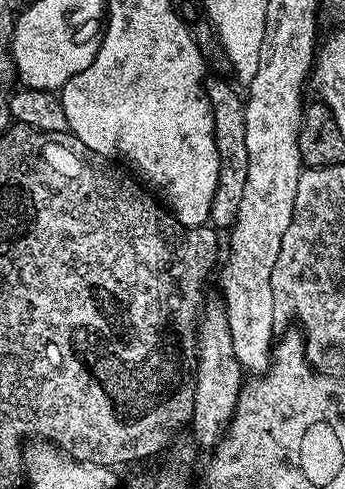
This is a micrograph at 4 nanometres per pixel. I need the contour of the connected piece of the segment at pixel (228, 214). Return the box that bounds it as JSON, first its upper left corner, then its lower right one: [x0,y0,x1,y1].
[206,76,248,231]

